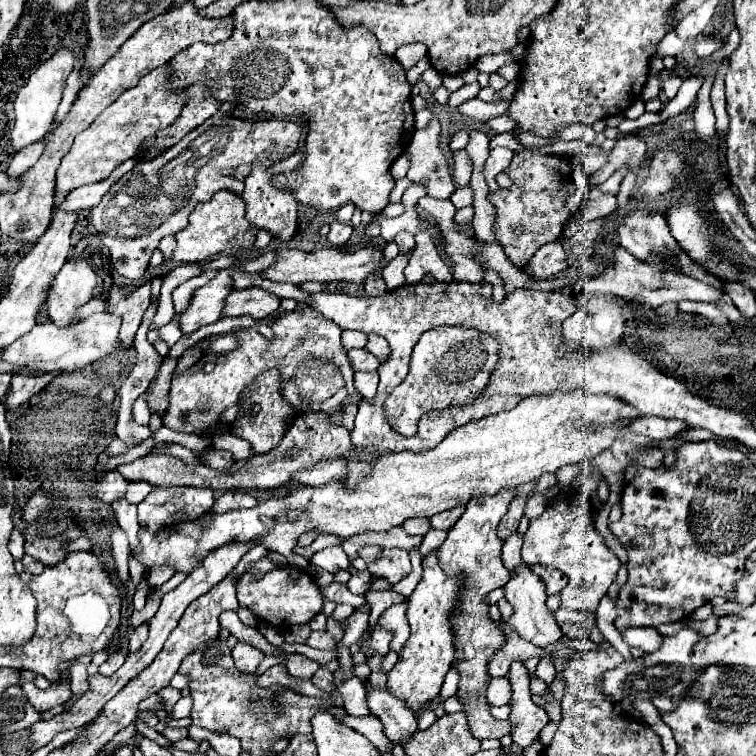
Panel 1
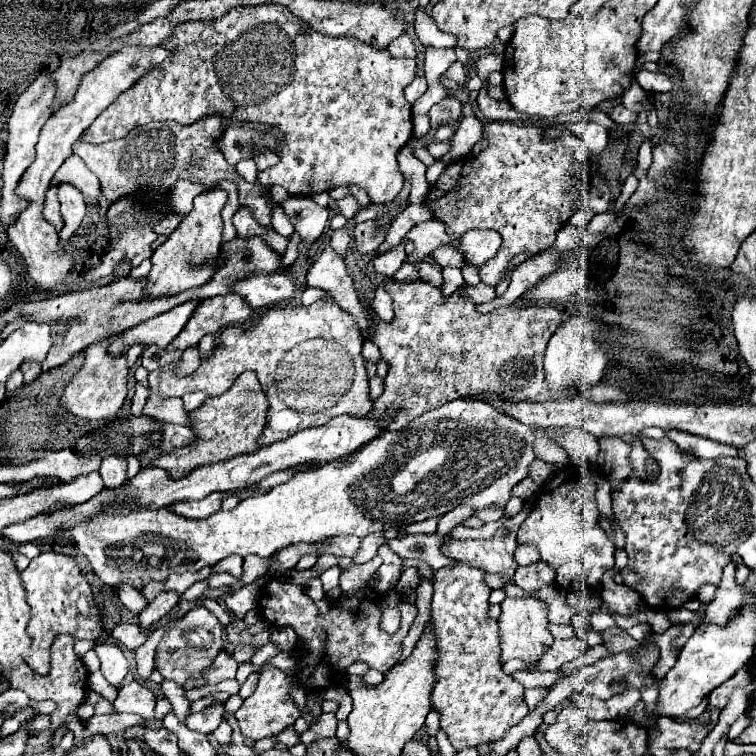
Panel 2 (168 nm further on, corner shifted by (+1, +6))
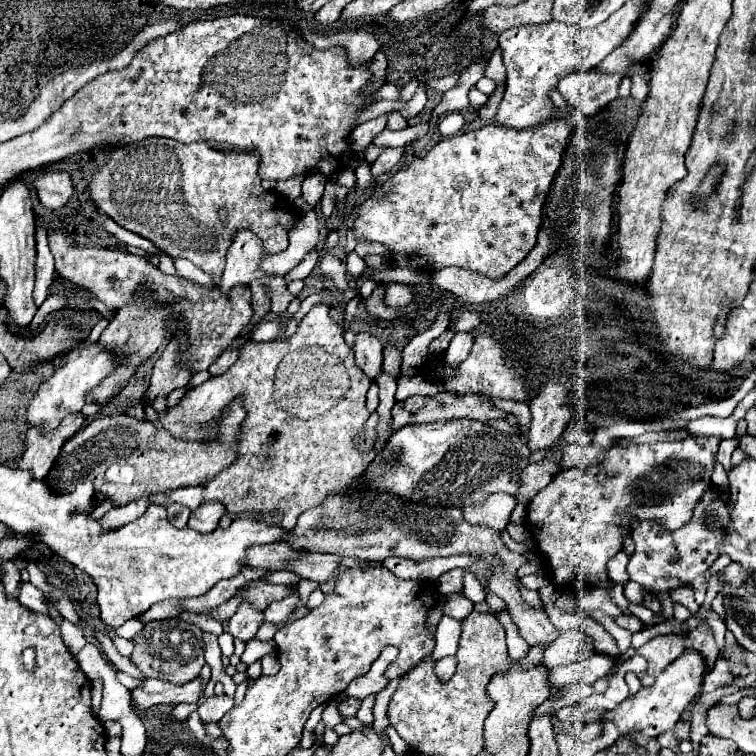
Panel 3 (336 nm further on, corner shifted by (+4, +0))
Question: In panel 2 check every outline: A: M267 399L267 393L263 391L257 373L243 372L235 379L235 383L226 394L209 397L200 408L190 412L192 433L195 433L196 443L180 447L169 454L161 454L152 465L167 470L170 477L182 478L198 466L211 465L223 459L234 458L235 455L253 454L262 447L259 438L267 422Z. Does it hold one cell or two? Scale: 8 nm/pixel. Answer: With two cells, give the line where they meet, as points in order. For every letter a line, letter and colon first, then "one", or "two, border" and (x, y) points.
A: one

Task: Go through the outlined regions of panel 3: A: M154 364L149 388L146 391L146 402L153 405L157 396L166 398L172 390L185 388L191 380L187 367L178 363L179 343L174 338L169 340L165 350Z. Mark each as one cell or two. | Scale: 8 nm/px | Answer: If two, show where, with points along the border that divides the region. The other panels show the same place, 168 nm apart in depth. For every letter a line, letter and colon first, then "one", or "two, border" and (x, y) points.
A: one

